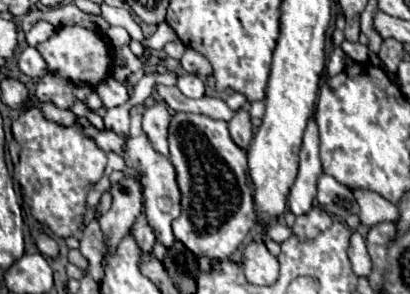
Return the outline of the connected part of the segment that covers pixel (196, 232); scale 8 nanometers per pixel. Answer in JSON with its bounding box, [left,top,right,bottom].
[168,113,256,261]

